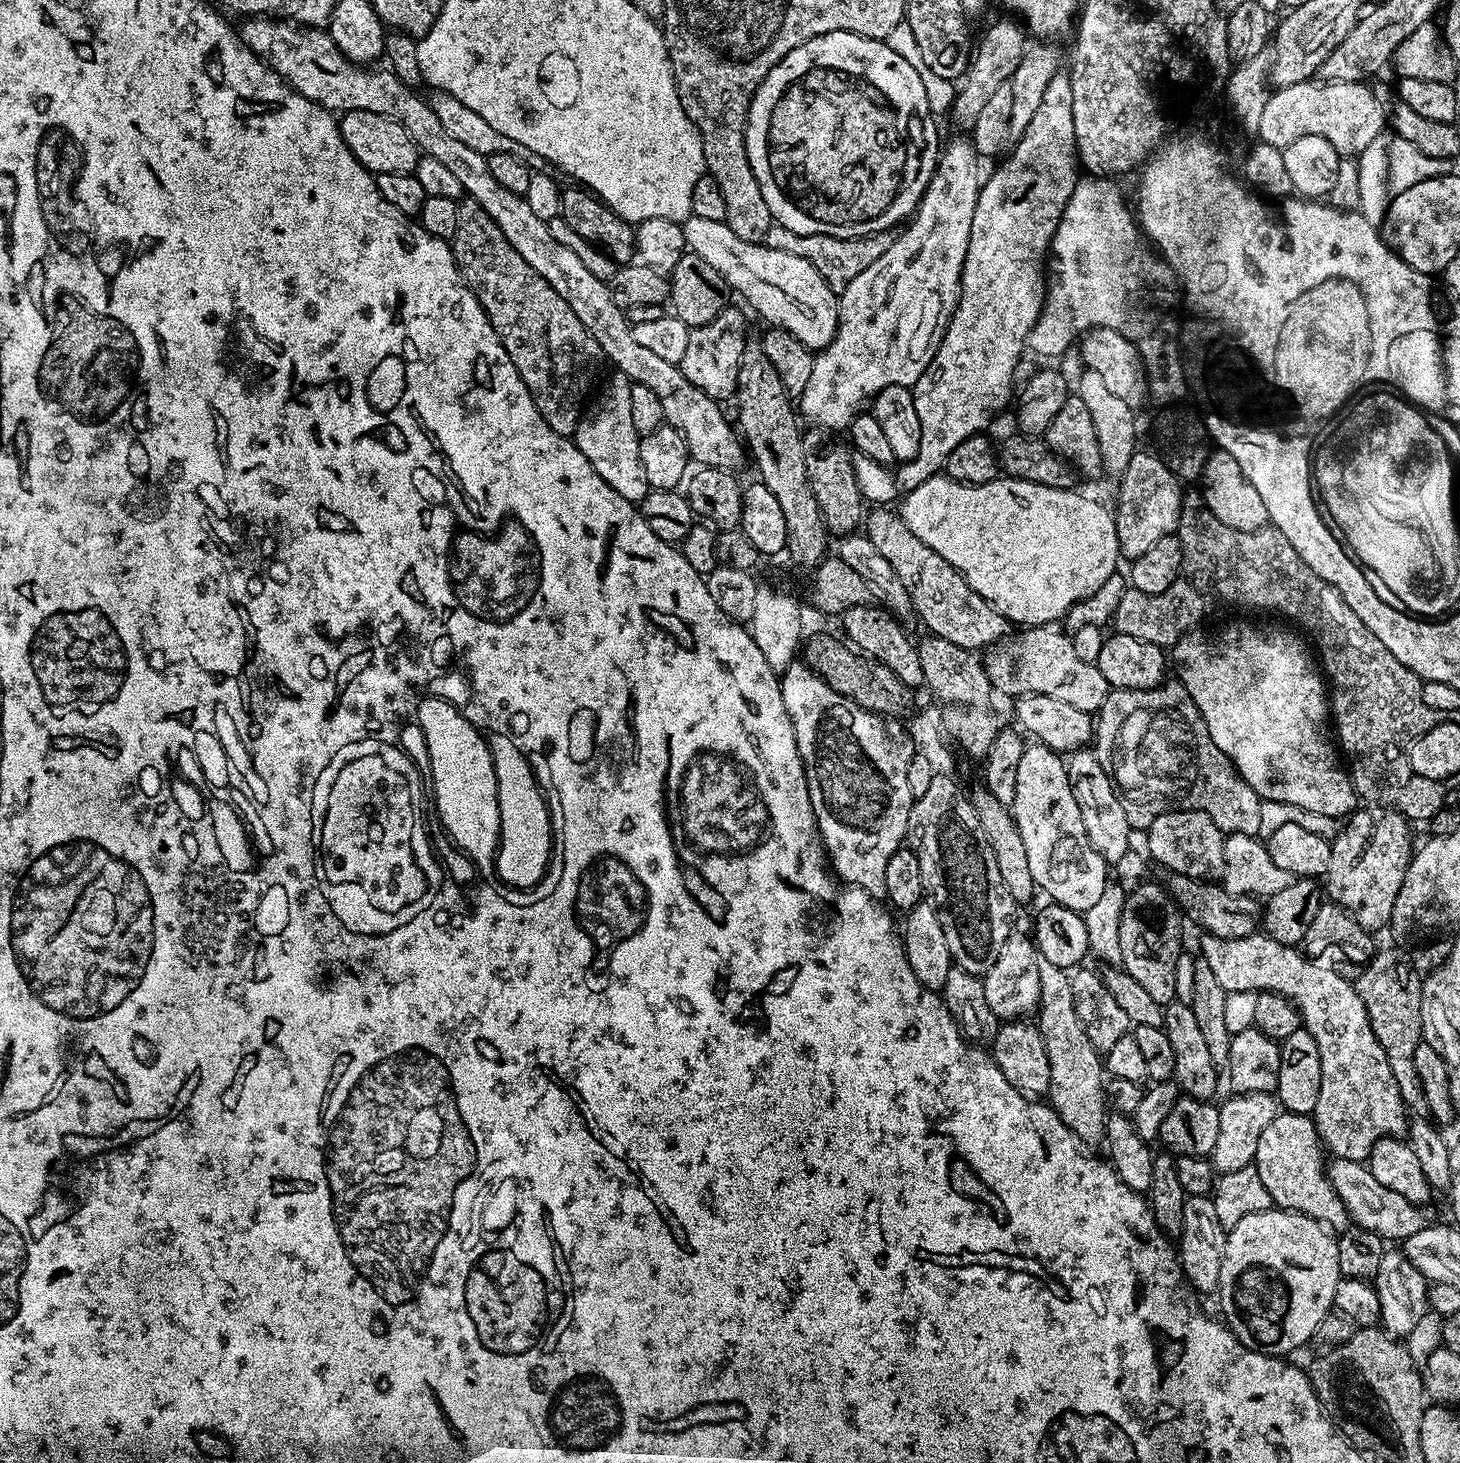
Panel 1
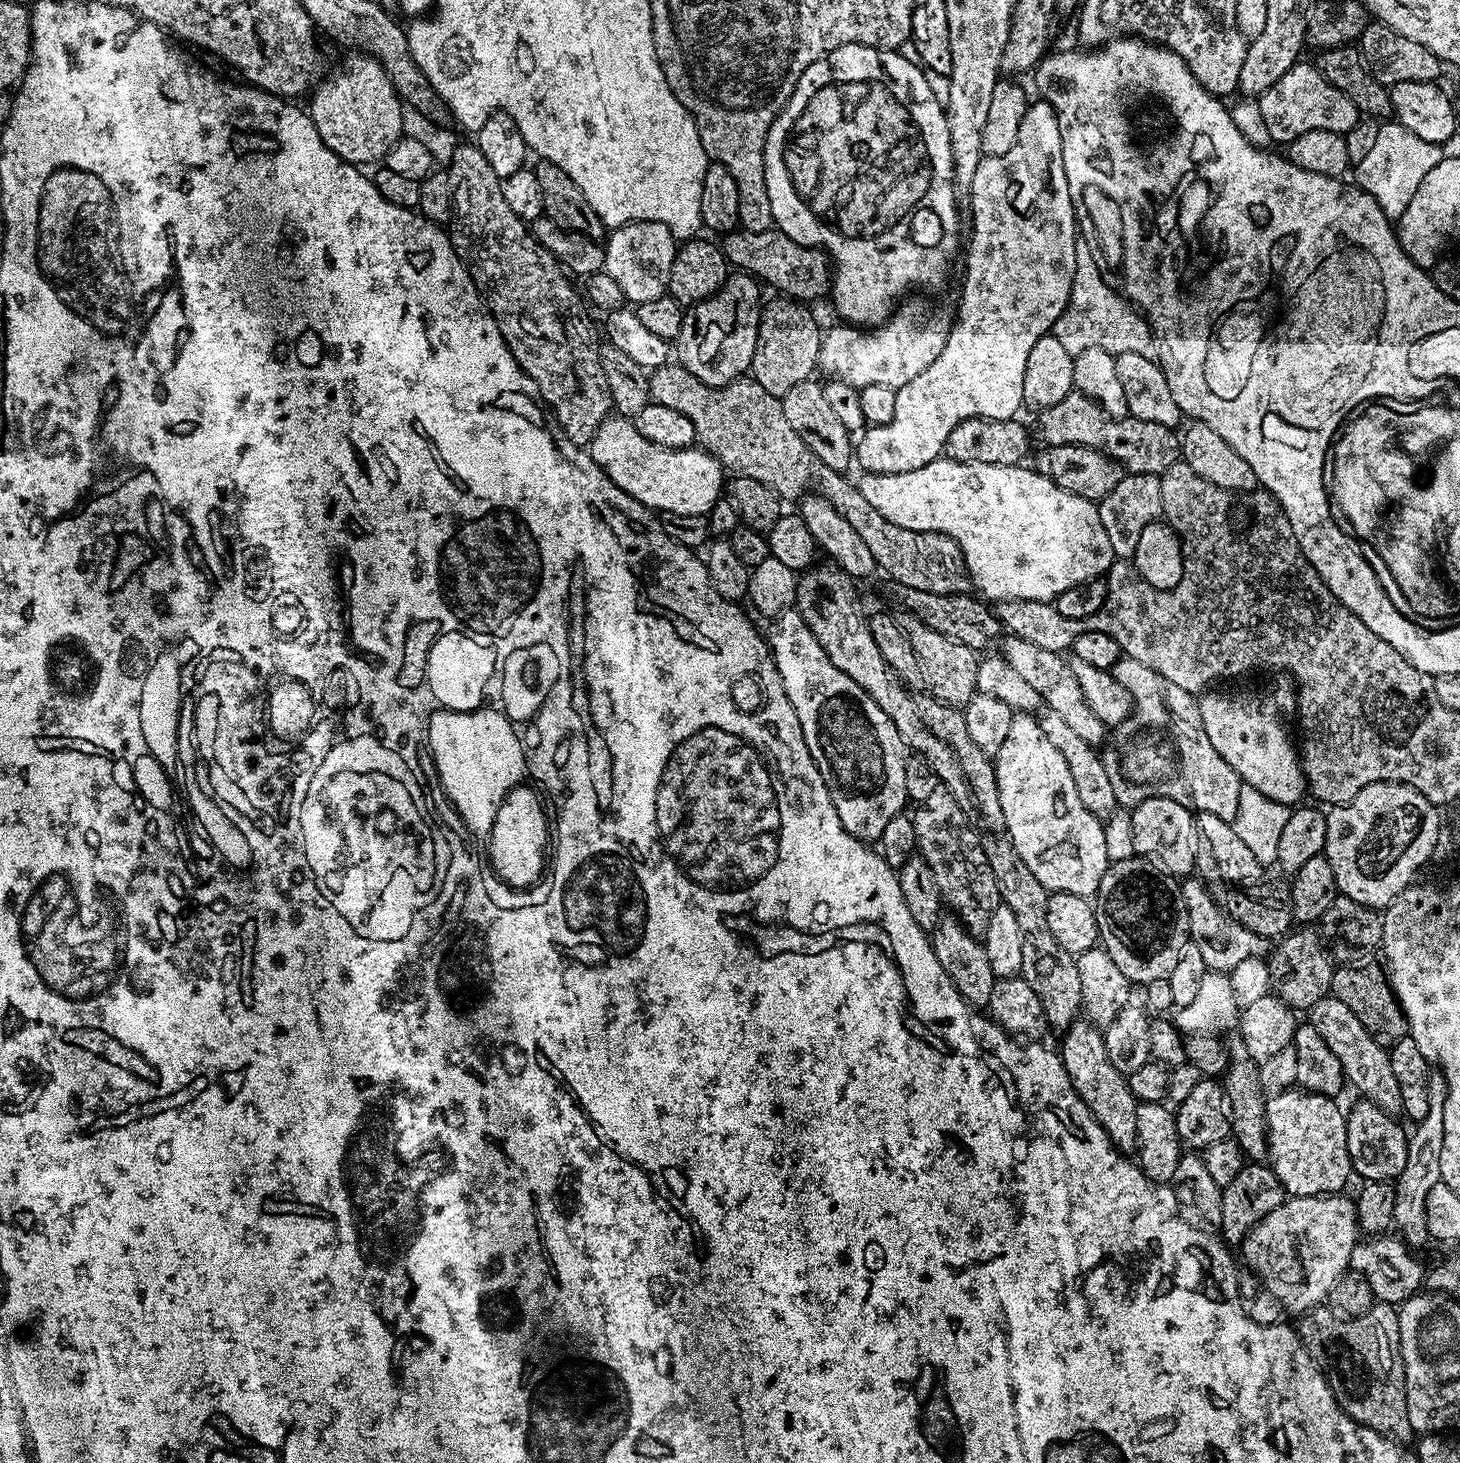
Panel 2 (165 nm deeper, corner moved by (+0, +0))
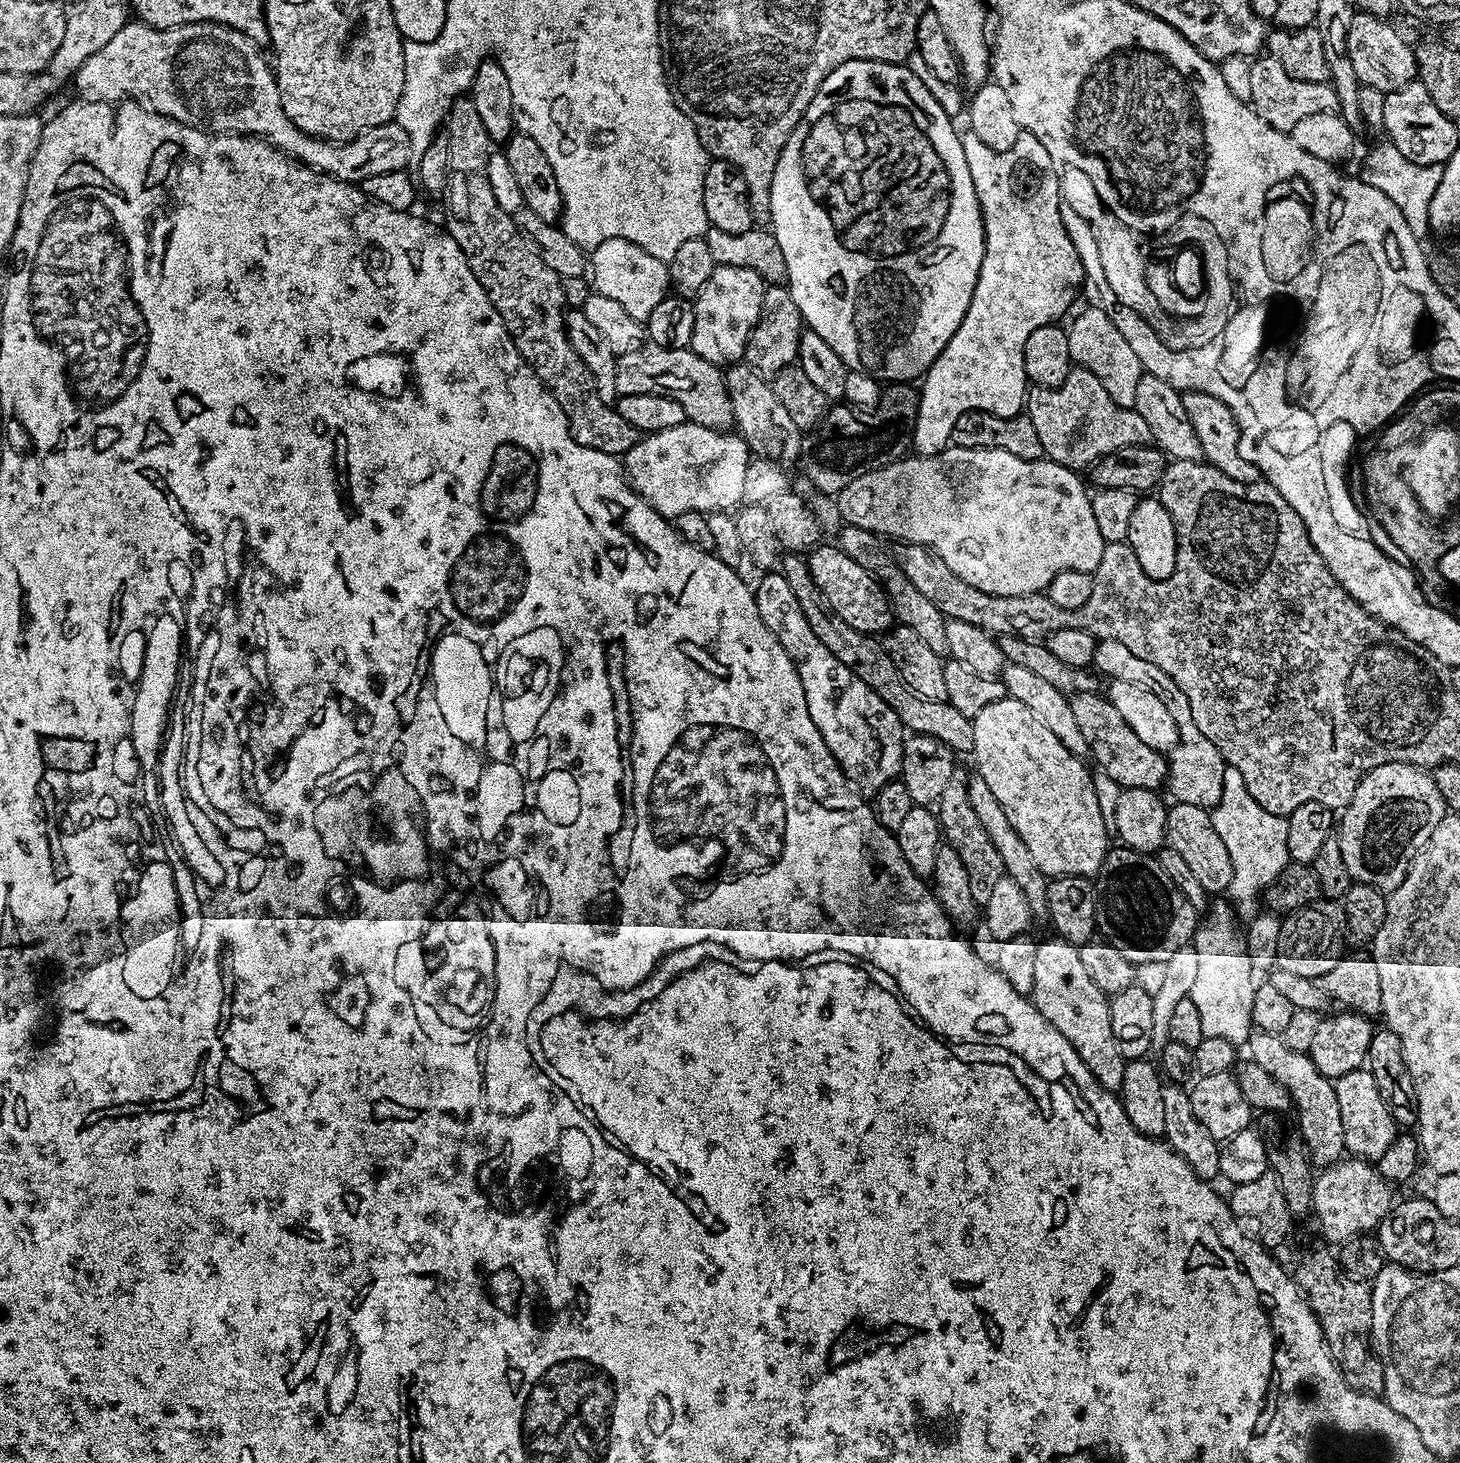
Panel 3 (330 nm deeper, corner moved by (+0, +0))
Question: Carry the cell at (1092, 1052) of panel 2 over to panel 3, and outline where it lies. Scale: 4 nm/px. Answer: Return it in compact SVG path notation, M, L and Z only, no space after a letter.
M1051 938L1040 940L1034 954L1034 986L1030 993L1032 1005L1078 1050L1078 1058L1086 1062L1086 1070L1108 1092L1119 1093L1126 1063L1124 1055L1114 1042L1114 1030L1110 1027L1110 997L1090 978L1082 962L1079 947L1069 940Z

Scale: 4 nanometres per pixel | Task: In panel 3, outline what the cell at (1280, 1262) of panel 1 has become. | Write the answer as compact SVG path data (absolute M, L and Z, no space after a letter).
M1355 1158L1341 1159L1339 1164L1325 1168L1315 1177L1312 1186L1312 1212L1320 1223L1320 1232L1329 1240L1332 1246L1339 1246L1352 1236L1371 1233L1380 1227L1380 1223L1388 1217L1389 1210L1394 1203L1393 1185L1382 1178L1382 1174L1376 1169L1375 1163Z

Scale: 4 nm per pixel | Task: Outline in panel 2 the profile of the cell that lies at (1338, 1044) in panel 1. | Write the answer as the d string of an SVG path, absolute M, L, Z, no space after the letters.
M1185 879L1180 884L1180 893L1186 902L1190 943L1198 946L1202 962L1206 962L1208 969L1227 974L1234 970L1234 966L1238 966L1238 962L1267 957L1270 952L1269 937L1254 934L1254 930L1246 930L1246 926L1234 922L1234 918L1230 918L1216 905L1205 881L1192 879Z

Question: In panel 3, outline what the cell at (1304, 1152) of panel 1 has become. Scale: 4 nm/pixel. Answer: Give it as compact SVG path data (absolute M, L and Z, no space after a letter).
M1253 1031L1246 1043L1247 1055L1262 1066L1271 1078L1276 1079L1289 1091L1292 1108L1297 1112L1296 1120L1301 1140L1308 1148L1308 1157L1317 1169L1330 1168L1339 1164L1345 1155L1344 1135L1342 1134L1342 1110L1338 1110L1336 1085L1328 1080L1314 1066L1307 1052L1295 1052L1286 1046L1283 1035L1274 1032Z

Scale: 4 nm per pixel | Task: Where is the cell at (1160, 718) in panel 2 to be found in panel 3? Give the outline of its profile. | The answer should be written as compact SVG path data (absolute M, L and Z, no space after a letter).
M1100 640L1097 643L1092 664L1101 677L1122 682L1138 682L1138 686L1146 686L1154 690L1154 694L1158 694L1158 698L1166 702L1166 710L1174 714L1174 722L1178 722L1180 727L1180 740L1167 757L1166 788L1172 791L1171 799L1177 804L1189 804L1209 810L1216 807L1222 798L1224 759L1214 746L1214 742L1210 742L1210 738L1206 738L1206 734L1202 734L1202 730L1194 726L1190 702L1186 702L1186 694L1178 690L1174 678L1166 674L1166 670L1154 666L1154 662L1146 662L1146 658L1138 658L1138 654L1133 654L1127 646L1122 646L1122 642L1113 640Z

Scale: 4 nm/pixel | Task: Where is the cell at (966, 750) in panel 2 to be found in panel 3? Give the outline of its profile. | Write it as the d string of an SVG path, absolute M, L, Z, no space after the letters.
M781 555L778 571L782 574L782 578L786 578L794 598L798 598L798 606L802 606L802 614L806 614L806 622L810 622L810 630L814 630L818 642L822 642L822 646L826 646L826 650L830 650L830 654L834 654L834 658L842 662L842 666L846 666L855 676L862 678L862 682L866 682L866 686L870 686L870 690L874 690L874 694L878 694L878 698L882 698L886 706L893 708L898 714L900 723L909 733L938 738L956 754L972 753L974 750L972 717L954 710L954 706L947 700L931 700L914 694L914 690L910 690L910 686L906 686L904 679L896 673L894 662L890 662L890 654L886 654L883 643L875 635L854 630L846 621L838 618L838 614L832 612L830 602L826 602L822 590L818 590L818 582L814 582L808 569L808 561L803 555Z

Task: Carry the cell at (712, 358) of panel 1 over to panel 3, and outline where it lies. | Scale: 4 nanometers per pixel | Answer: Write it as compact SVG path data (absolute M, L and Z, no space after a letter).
M716 265L706 286L694 298L696 317L690 349L706 362L731 366L743 361L746 342L762 310L766 282L746 266Z

